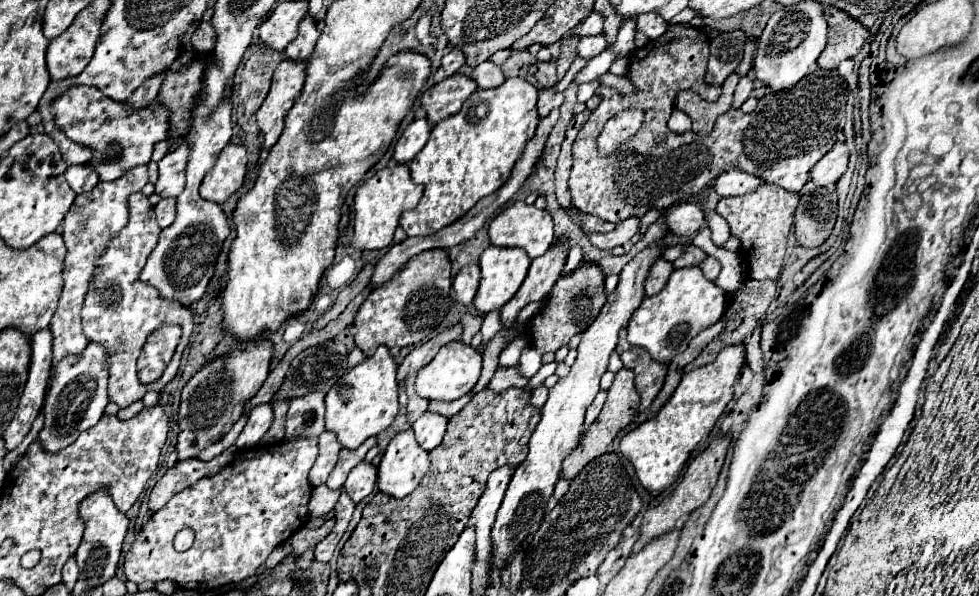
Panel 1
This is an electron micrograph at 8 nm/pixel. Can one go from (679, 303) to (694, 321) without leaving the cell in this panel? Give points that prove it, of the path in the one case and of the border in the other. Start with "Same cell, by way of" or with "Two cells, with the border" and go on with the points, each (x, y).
Same cell, by way of (688, 316)

